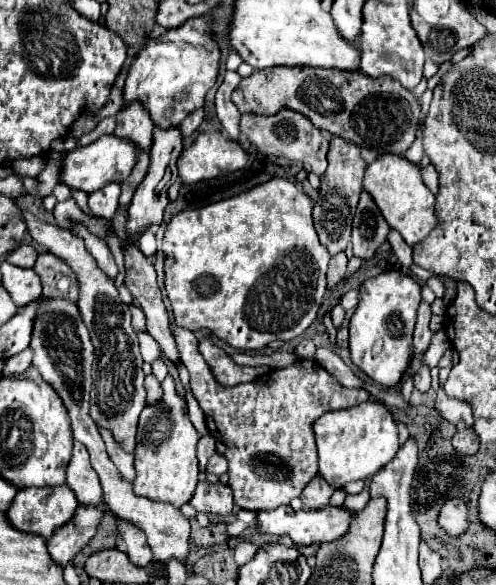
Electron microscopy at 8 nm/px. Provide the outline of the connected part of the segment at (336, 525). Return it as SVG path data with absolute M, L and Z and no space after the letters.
M287 505L287 507L277 507L277 509L271 509L271 511L257 511L257 531L259 533L267 533L267 535L289 535L291 541L295 545L313 545L313 543L325 543L325 541L335 541L339 537L345 535L345 531L349 529L349 523L351 523L353 515L347 513L345 509L341 507L323 507L323 509L315 509L315 511L297 511L293 513L293 509Z

